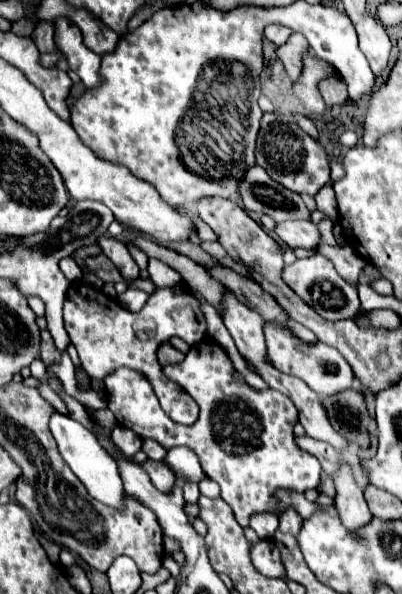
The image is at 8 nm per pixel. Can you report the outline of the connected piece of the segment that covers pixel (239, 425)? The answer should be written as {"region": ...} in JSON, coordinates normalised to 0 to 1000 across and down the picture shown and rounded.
{"region":[[[532,574],[488,577],[483,584],[475,584],[473,594],[463,598],[463,604],[453,611],[418,614],[403,625],[418,638],[443,645],[493,678],[498,702],[483,715],[443,715],[428,709],[393,678],[393,668],[388,668],[378,648],[368,645],[368,638],[358,638],[358,631],[348,631],[343,625],[313,621],[313,618],[279,625],[259,638],[269,689],[289,699],[289,709],[299,719],[333,726],[348,739],[383,739],[408,756],[428,756],[438,749],[468,749],[473,756],[483,756],[488,766],[498,769],[507,796],[547,816],[547,837],[577,854],[582,870],[597,887],[622,887],[627,867],[657,864],[682,850],[677,837],[682,837],[687,823],[726,823],[726,827],[746,827],[746,830],[756,830],[761,823],[786,823],[786,816],[796,810],[796,779],[781,766],[746,759],[731,746],[726,719],[741,709],[741,699],[736,699],[736,685],[726,685],[716,668],[706,668],[677,655],[637,658],[622,648],[597,648],[577,631],[582,618],[577,618],[562,591],[547,581],[537,581]]]}

